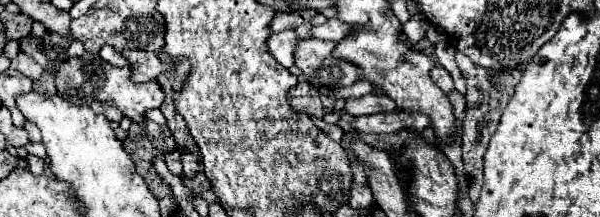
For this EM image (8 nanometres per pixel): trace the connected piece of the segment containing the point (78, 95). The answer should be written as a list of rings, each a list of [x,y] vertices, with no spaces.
[[[31,33],[21,39],[21,51],[23,53],[33,55],[35,61],[41,63],[43,67],[45,65],[57,65],[59,67],[57,77],[55,77],[57,93],[61,93],[63,97],[69,97],[69,101],[73,101],[75,105],[91,105],[93,101],[109,103],[109,105],[115,105],[117,109],[121,109],[121,113],[127,115],[131,121],[145,125],[145,121],[147,121],[145,113],[149,109],[159,109],[163,105],[163,101],[165,101],[165,93],[163,93],[161,85],[155,79],[145,81],[145,83],[135,83],[131,79],[129,67],[123,67],[123,69],[121,67],[113,67],[111,63],[103,61],[99,55],[95,57],[93,53],[87,55],[87,57],[81,57],[77,61],[73,61],[73,59],[67,59],[65,63],[61,63],[61,61],[49,61],[41,53],[41,45],[43,45],[43,39],[33,39]]]

